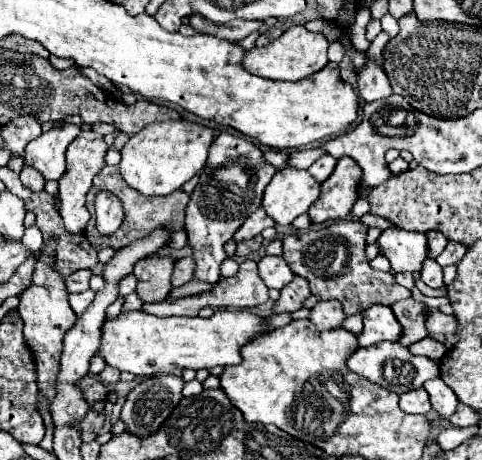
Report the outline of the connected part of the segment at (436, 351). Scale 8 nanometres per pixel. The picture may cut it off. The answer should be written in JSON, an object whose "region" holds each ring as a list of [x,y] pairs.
{"region":[[[425,337],[425,339],[409,345],[409,351],[413,351],[413,355],[425,355],[429,359],[441,359],[447,349],[439,341]]]}

